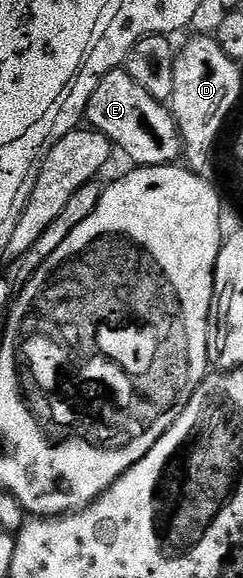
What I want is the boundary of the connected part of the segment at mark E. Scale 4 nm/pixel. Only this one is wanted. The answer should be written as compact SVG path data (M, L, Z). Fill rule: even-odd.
M125 67L110 72L100 82L100 86L96 86L96 94L92 94L88 102L85 123L93 131L107 136L111 145L117 151L119 148L131 160L131 165L147 168L181 161L184 156L182 135L178 132L174 113L142 84L145 83L131 76Z

